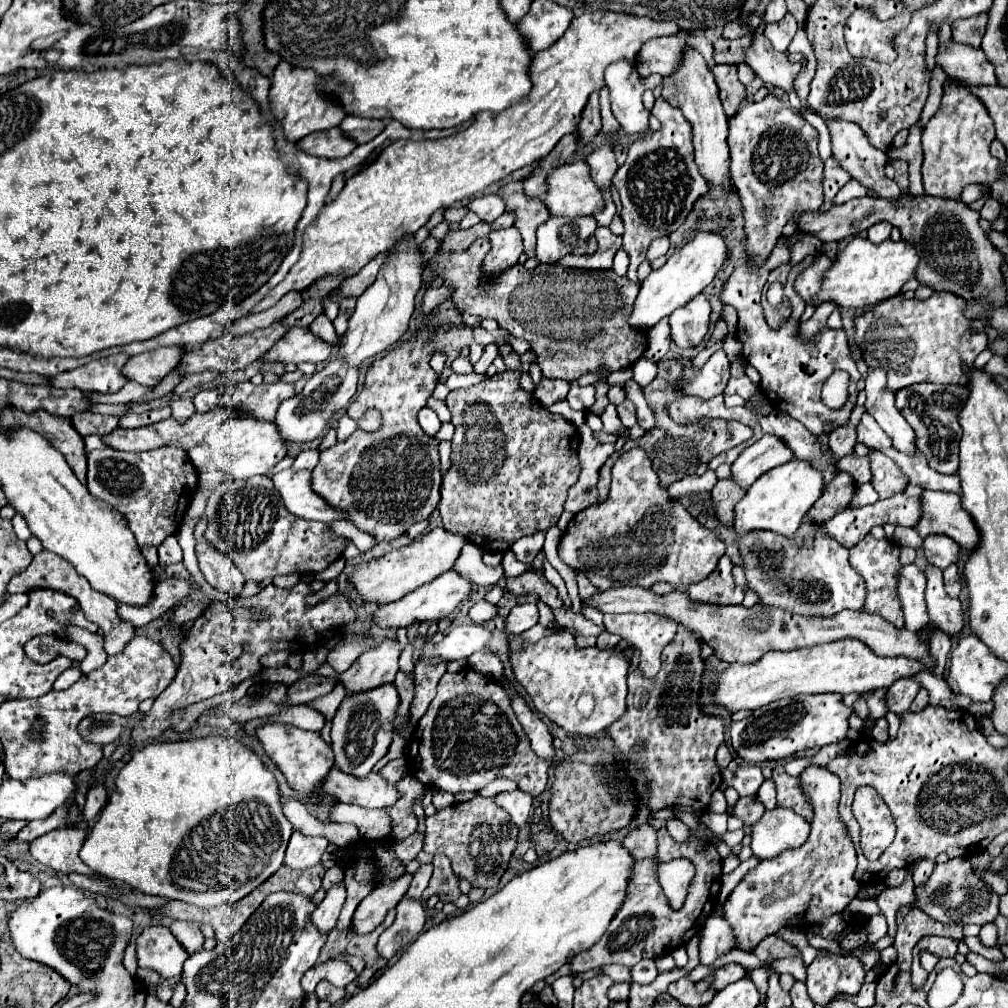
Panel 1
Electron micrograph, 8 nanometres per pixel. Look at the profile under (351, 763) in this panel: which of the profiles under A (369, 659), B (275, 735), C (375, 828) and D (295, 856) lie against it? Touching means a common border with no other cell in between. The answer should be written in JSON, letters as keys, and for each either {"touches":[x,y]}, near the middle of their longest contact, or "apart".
{"A":{"touches":[370,688]},"B":{"touches":[333,753]},"C":"apart","D":"apart"}

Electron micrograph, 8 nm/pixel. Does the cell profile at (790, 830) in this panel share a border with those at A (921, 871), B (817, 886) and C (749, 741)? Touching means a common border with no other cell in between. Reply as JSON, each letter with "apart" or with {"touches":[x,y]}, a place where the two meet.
{"A":"apart","B":{"touches":[792,848]},"C":"apart"}

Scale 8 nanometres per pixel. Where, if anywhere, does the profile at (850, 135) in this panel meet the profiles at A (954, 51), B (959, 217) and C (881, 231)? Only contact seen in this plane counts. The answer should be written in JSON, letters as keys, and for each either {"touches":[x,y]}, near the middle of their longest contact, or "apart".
{"A":"apart","B":{"touches":[888,199]},"C":"apart"}

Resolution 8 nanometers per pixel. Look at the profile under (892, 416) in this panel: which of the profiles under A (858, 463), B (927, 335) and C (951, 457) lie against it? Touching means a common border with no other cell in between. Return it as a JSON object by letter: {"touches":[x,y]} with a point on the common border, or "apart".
{"A":"apart","B":{"touches":[886,378]},"C":{"touches":[908,423]}}

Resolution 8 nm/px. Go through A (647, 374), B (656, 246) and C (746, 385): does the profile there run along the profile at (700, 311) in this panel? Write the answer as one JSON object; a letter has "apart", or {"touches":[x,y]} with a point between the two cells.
{"A":"apart","B":"apart","C":"apart"}

